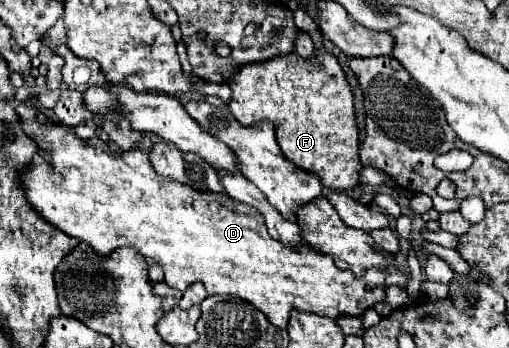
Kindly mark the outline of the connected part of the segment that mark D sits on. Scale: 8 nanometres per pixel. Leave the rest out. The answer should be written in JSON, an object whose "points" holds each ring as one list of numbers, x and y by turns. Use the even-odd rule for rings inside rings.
{"points":[[27,103,18,104,16,111,26,123,23,130,28,136,35,138,40,134,52,143,63,140,63,143,49,147,51,151,49,167,45,159,35,155,33,165,21,173,23,189,29,203,49,223,65,231,69,237,89,243,99,255,109,255,115,247,121,245,133,245,143,257,153,259,157,265,161,265,165,273,165,283,169,287,185,291,189,285,199,281,207,287,209,295,211,293,233,295,251,303,279,329,287,327,291,309,315,313,335,321,343,315,361,317,367,309,373,309,375,303,385,301,387,271,367,269,359,277,353,271,339,269,333,263,333,259,323,253,311,249,295,251,267,233,263,215,259,215,255,207,243,207,243,203,235,203,233,199,227,199,227,195,223,193,209,193,209,191,201,193,183,183,175,183,173,179,155,175,149,155,145,151,133,149,115,155,109,153,105,143,99,139,83,141,69,128,49,125,48,120,42,118,38,110],[35,118,40,123,38,133,34,131,34,126,28,124]]}

